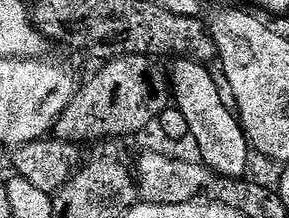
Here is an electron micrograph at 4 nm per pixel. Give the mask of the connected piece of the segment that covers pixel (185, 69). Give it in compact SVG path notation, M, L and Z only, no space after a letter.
M186 58L176 59L172 64L175 65L169 68L169 83L173 104L181 110L181 114L185 114L185 122L189 122L190 136L200 147L200 161L221 176L246 177L249 141L225 96L223 101L223 96L211 77L212 69L197 60Z

